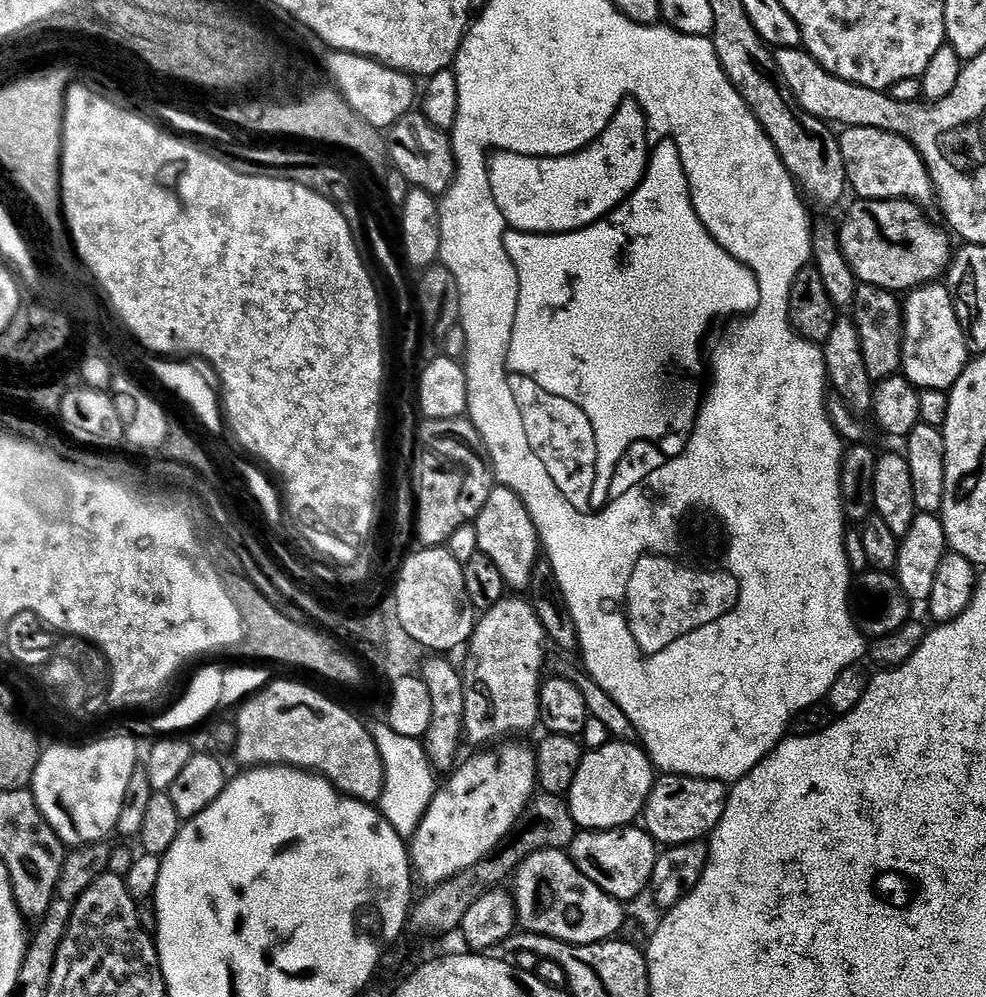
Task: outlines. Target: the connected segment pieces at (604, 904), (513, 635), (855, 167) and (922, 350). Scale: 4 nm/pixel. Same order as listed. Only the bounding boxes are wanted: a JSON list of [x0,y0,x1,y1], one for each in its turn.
[[511,848,625,944],[464,599,546,746],[838,128,934,206],[902,282,970,389]]

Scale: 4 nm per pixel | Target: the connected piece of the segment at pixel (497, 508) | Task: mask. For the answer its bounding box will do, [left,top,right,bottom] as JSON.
[474,486,542,589]

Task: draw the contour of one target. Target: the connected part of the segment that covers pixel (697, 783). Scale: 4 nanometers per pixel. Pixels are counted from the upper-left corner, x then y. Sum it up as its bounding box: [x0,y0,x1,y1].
[642,774,730,846]

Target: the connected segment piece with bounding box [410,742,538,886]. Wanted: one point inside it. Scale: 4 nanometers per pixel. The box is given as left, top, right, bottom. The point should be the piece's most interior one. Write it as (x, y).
(498, 781)

